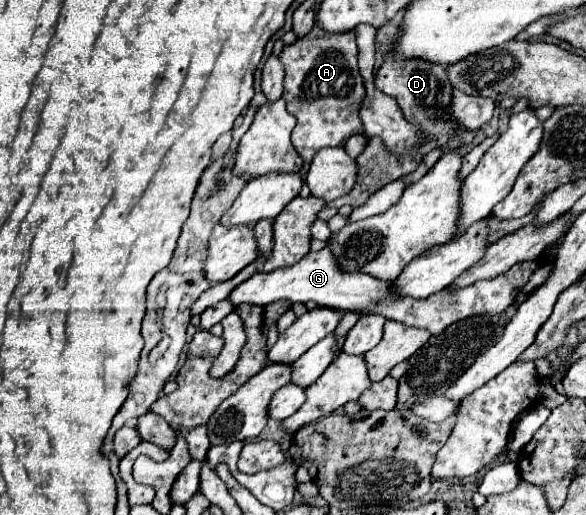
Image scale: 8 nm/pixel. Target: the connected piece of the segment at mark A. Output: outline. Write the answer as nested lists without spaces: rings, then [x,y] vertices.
[[[315,26],[305,38],[285,46],[279,60],[285,68],[283,98],[287,100],[287,112],[297,118],[291,144],[303,158],[301,172],[305,178],[315,152],[325,146],[343,146],[349,136],[363,134],[359,108],[365,98],[365,86],[357,68],[355,32],[327,34]]]

